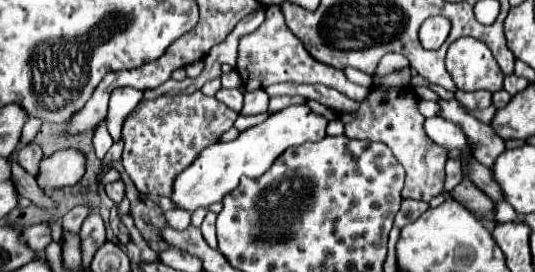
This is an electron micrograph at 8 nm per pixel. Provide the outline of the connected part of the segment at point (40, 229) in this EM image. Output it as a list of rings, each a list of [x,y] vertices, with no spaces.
[[[39,223],[39,225],[29,225],[29,227],[23,227],[21,231],[21,237],[25,241],[25,245],[37,253],[43,253],[45,247],[51,243],[51,235],[49,235],[49,227]]]

